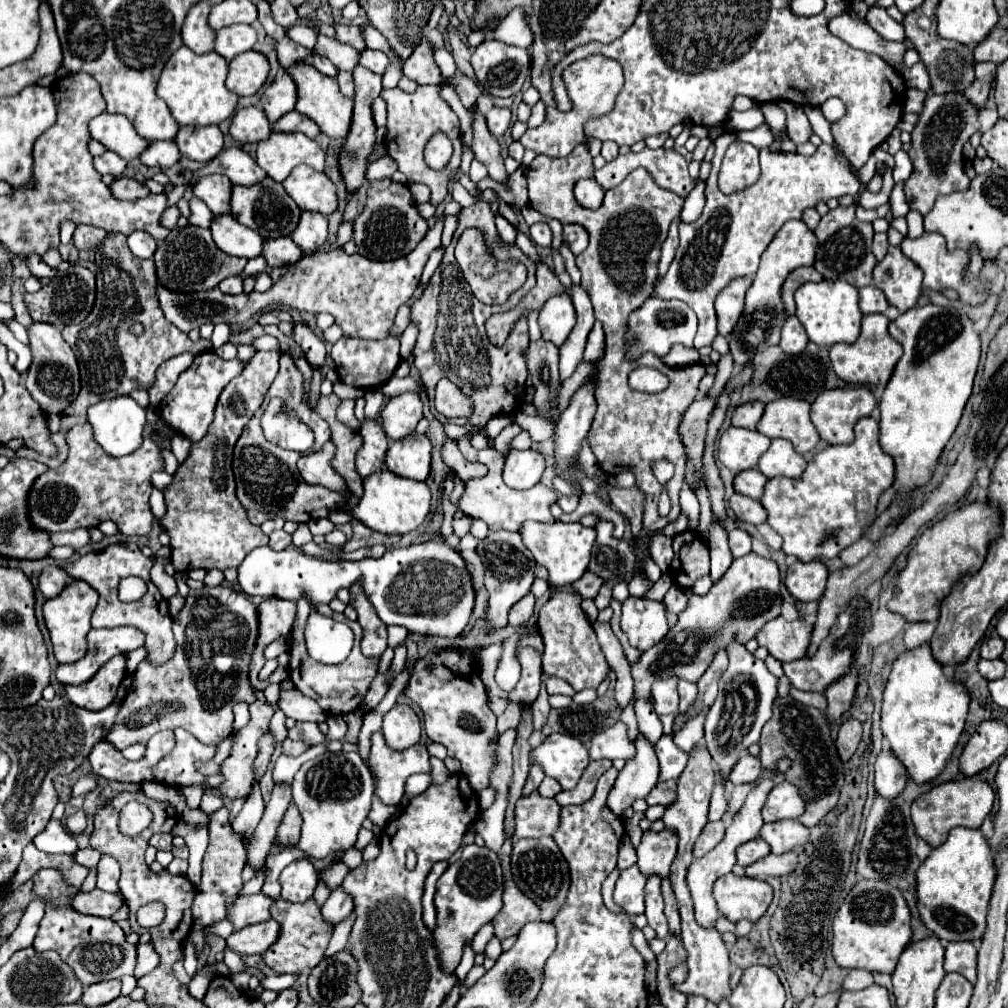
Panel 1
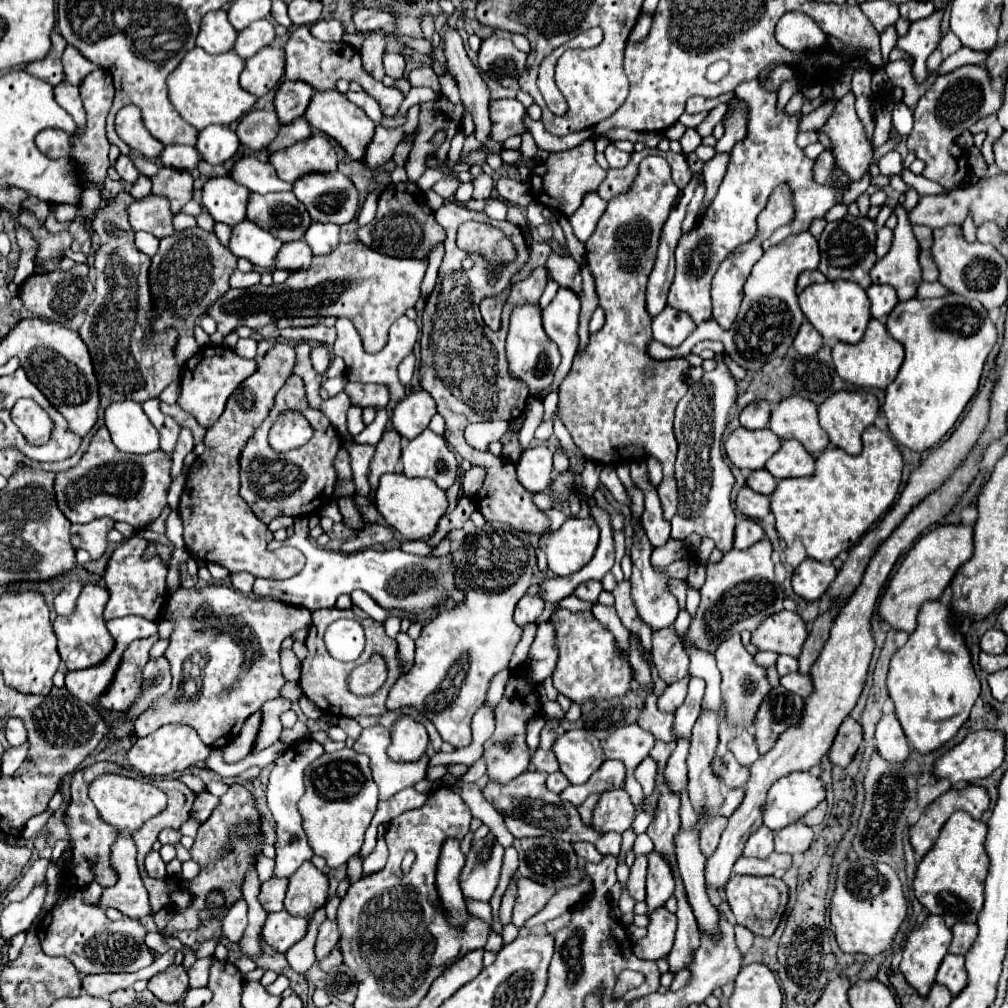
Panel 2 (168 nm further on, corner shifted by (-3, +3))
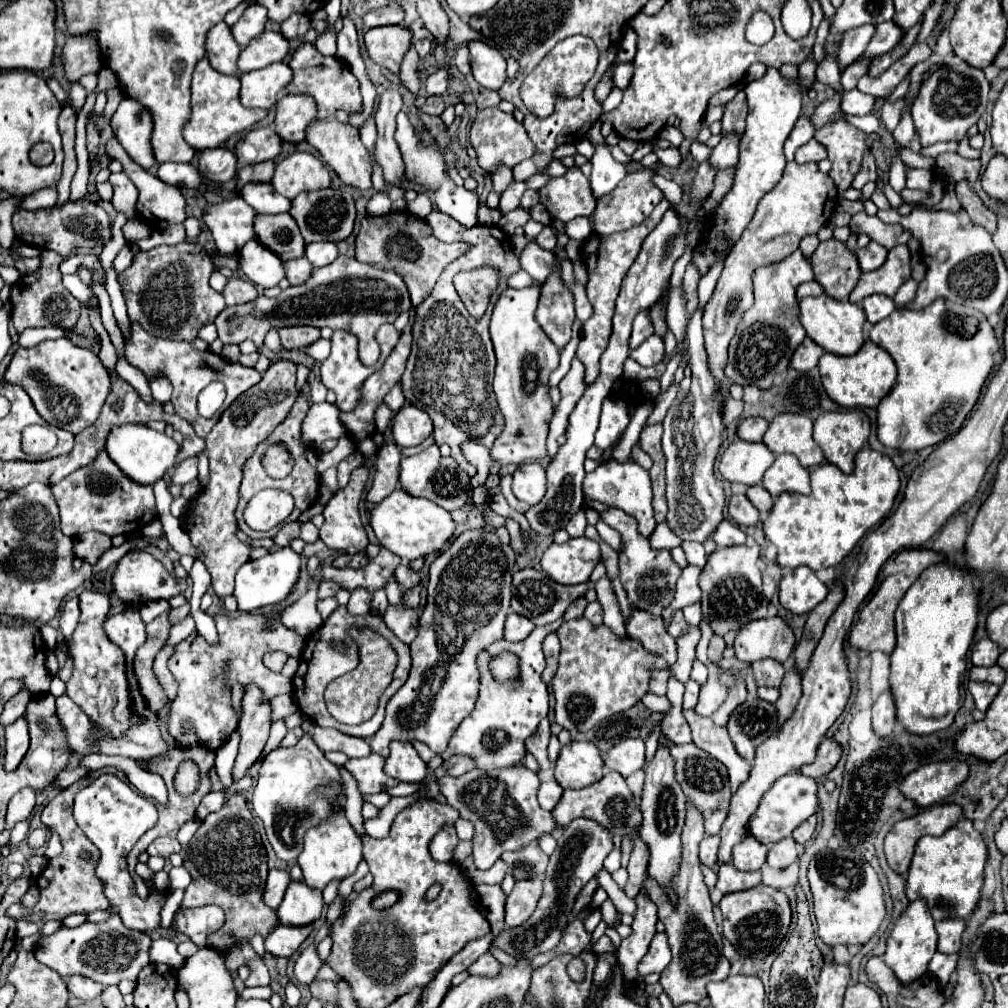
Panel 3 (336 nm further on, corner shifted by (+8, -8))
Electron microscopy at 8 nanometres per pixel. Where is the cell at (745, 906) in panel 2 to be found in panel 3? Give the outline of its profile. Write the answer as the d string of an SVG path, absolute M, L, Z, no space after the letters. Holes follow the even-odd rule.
M766 885L724 895L720 901L720 909L724 919L722 933L734 945L740 957L752 957L752 959L768 957L772 951L780 947L792 921L788 897L782 891L774 887L766 887Z

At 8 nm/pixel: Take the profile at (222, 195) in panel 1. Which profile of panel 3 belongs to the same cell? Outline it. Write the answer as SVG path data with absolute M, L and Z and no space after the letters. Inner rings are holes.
M242 197L206 205L204 209L204 223L216 241L216 249L224 255L236 255L248 241L256 239L254 217L256 211Z

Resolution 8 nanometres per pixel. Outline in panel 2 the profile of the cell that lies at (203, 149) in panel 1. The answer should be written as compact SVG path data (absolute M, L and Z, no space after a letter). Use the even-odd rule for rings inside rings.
M209 126L199 132L195 148L205 162L223 164L235 156L239 148L239 138L227 126Z

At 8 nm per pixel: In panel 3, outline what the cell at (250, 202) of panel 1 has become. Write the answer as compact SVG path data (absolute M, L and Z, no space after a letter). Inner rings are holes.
M258 215L254 223L258 241L274 251L276 255L284 255L282 259L296 259L304 255L304 239L296 221L286 215Z

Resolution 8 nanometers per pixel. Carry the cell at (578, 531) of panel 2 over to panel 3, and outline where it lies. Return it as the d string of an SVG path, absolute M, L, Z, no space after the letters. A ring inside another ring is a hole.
M576 537L562 545L552 543L542 555L542 571L562 585L578 585L590 581L598 561L598 543L586 537Z

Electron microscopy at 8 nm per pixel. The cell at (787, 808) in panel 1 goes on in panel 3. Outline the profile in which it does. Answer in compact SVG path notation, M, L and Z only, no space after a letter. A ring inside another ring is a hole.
M790 773L782 775L774 781L774 785L762 795L756 813L752 815L748 829L750 835L754 835L764 845L772 845L784 837L790 837L792 831L810 815L818 811L818 797L816 797L816 781L802 775L802 773Z

